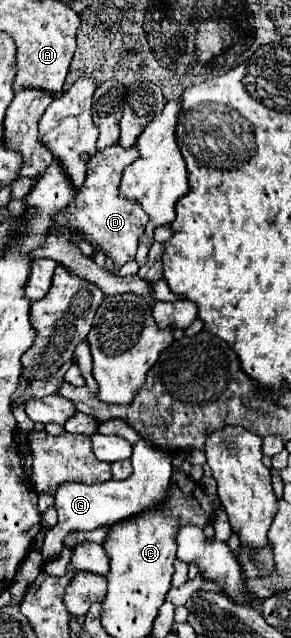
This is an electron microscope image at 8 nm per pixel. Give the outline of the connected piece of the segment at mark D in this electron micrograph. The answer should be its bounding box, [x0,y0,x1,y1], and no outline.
[54,143,150,269]

